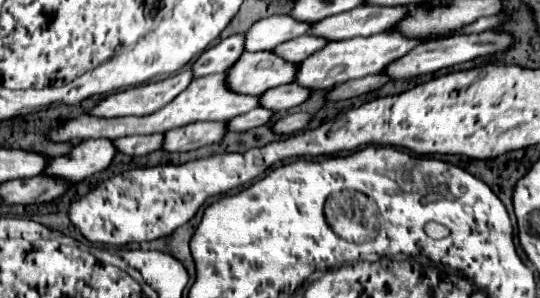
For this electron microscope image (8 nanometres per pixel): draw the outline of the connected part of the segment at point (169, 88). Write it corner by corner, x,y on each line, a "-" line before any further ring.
188,69
188,71
180,71
178,75
166,77
162,81
118,91
118,93
108,95
90,113
100,115
100,117
150,115
150,113
162,109
164,105
168,105
176,95
180,95
190,85
192,79
194,79
194,73

